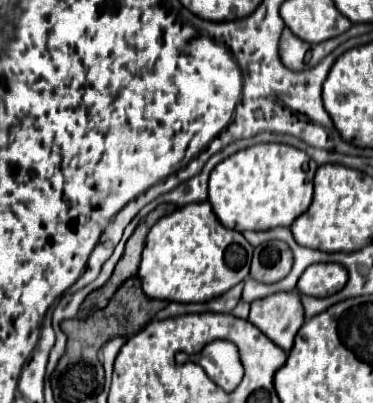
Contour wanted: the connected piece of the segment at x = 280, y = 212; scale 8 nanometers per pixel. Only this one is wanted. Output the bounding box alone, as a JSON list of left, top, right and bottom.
[208,144,316,232]

